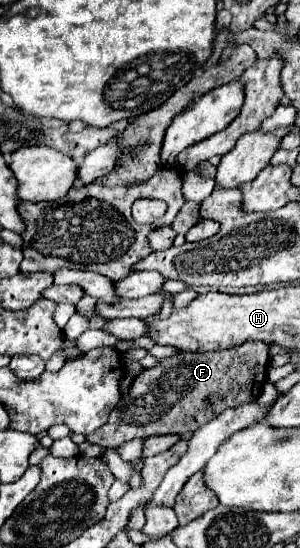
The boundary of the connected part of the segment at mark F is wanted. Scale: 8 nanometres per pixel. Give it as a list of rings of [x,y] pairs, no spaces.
[[[248,342],[240,344],[236,348],[220,350],[220,352],[184,352],[180,350],[172,358],[164,358],[158,362],[158,366],[144,370],[140,376],[134,378],[130,390],[126,396],[120,398],[116,408],[112,410],[108,424],[104,428],[92,432],[92,436],[86,436],[86,442],[98,444],[102,448],[118,448],[122,442],[128,442],[132,438],[144,438],[154,434],[186,434],[194,432],[196,428],[204,426],[208,420],[212,420],[216,414],[216,406],[208,406],[206,398],[212,394],[224,394],[226,396],[226,408],[234,408],[238,404],[246,404],[256,400],[260,396],[260,388],[266,382],[266,360],[268,360],[270,346],[264,342]]]

